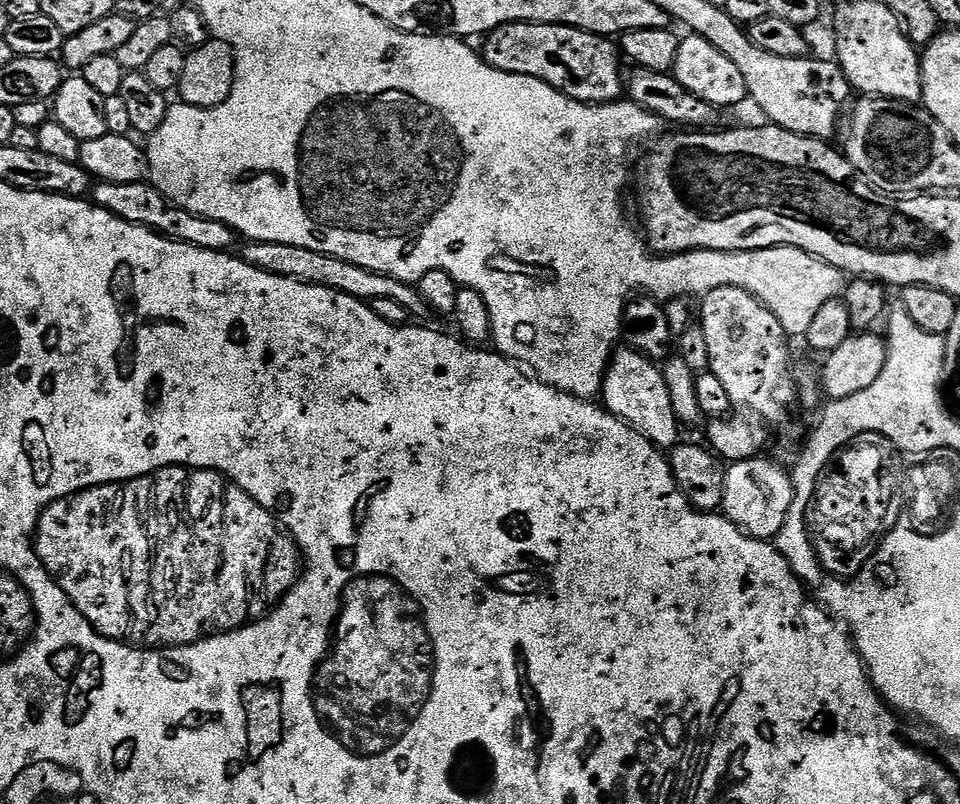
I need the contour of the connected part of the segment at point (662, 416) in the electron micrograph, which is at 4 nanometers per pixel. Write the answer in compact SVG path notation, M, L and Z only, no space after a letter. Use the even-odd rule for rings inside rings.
M624 346L613 352L608 369L604 372L602 404L610 414L641 432L655 448L671 450L681 439L682 425L674 414L661 365L633 348Z

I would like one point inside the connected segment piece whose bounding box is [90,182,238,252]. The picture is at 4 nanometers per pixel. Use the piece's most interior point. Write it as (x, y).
(139, 203)

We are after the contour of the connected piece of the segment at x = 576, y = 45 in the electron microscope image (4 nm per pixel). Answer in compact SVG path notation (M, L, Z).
M523 23L504 24L487 33L484 42L482 55L490 67L538 78L583 104L611 104L625 95L626 76L623 71L620 73L622 56L607 36L561 24Z

